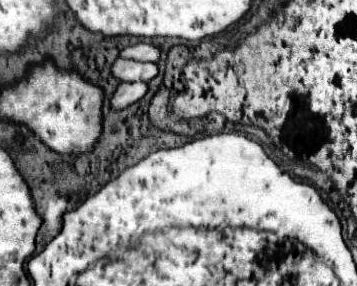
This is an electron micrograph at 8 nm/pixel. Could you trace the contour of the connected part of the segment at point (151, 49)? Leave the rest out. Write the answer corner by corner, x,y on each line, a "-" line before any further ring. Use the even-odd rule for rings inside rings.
138,43
138,45
126,47
124,51
120,51
120,55
128,57
128,59
136,59
136,61
158,61
160,47
152,45
152,43

